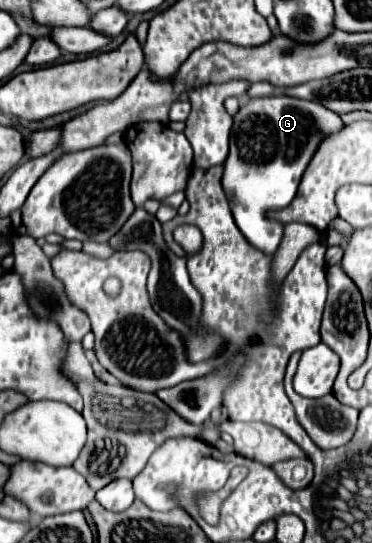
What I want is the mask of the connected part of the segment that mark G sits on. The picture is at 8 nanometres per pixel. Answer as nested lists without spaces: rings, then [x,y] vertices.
[[[290,96],[252,98],[238,110],[230,132],[230,154],[224,162],[222,188],[236,226],[254,248],[264,254],[276,252],[284,226],[268,220],[266,212],[286,208],[292,202],[302,172],[320,140],[342,126],[336,112],[328,112],[328,108],[322,108],[318,102]]]

